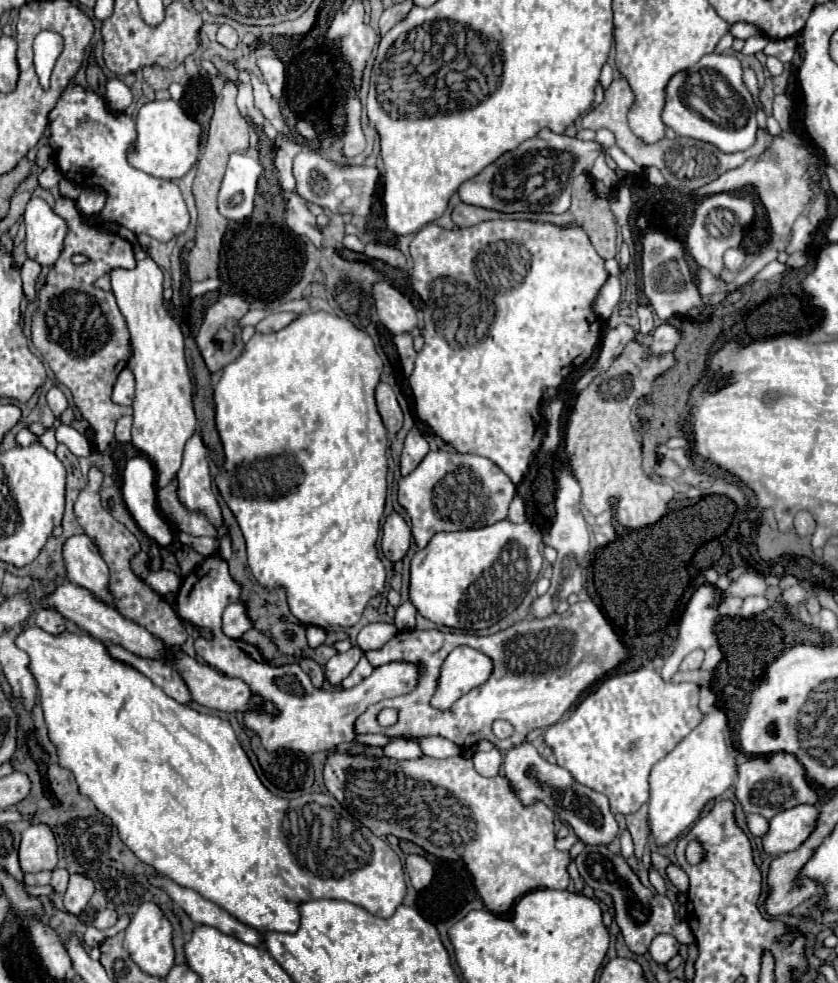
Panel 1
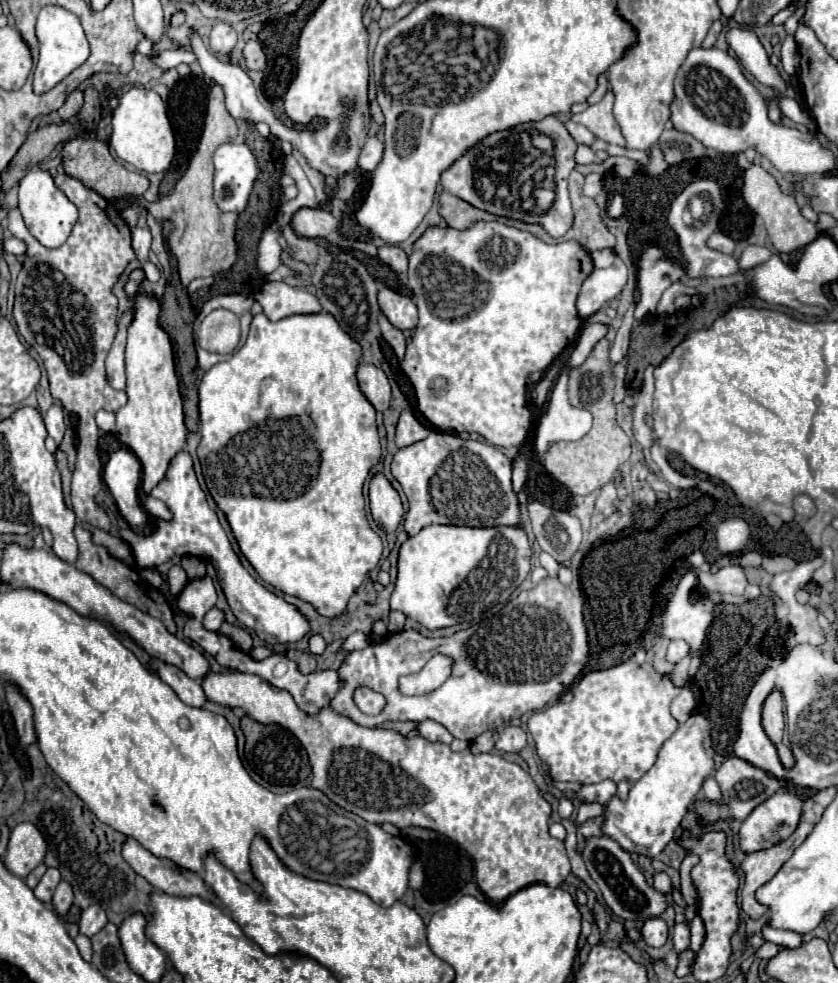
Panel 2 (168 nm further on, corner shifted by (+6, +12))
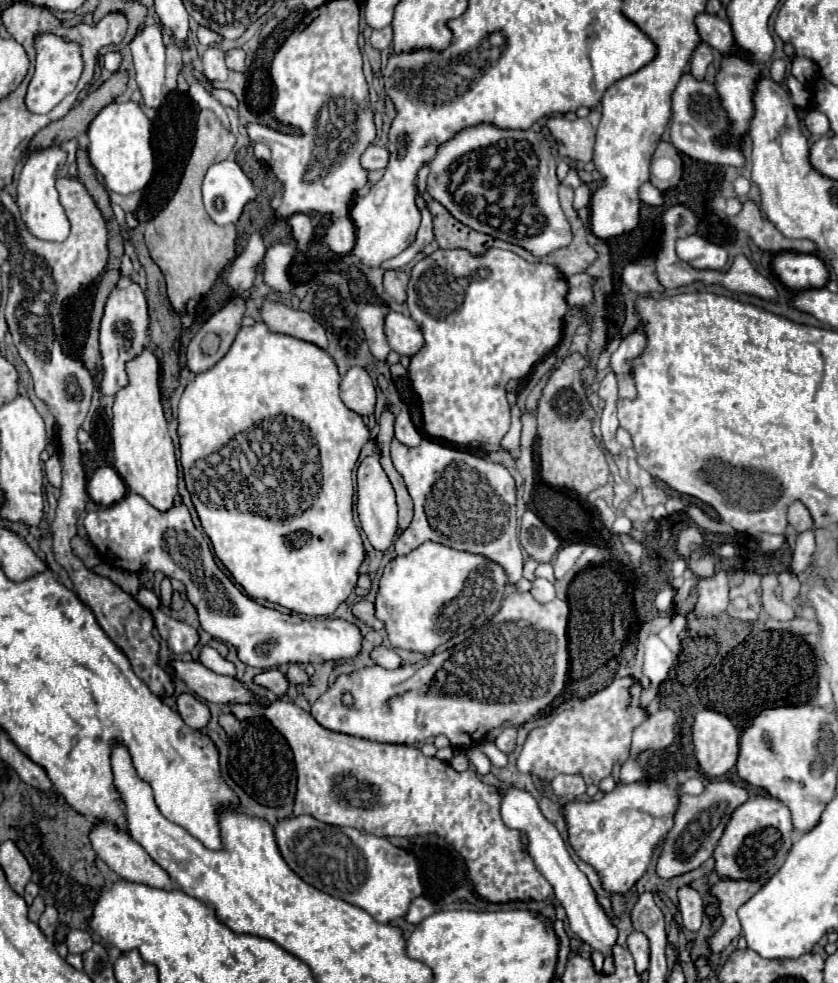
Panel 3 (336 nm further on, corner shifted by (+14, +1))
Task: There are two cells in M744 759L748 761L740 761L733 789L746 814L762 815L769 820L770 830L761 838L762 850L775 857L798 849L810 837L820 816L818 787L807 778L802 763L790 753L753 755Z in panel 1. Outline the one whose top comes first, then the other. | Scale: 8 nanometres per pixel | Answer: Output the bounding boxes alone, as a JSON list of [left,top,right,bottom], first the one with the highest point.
[[733,752,819,819],[761,804,820,857]]

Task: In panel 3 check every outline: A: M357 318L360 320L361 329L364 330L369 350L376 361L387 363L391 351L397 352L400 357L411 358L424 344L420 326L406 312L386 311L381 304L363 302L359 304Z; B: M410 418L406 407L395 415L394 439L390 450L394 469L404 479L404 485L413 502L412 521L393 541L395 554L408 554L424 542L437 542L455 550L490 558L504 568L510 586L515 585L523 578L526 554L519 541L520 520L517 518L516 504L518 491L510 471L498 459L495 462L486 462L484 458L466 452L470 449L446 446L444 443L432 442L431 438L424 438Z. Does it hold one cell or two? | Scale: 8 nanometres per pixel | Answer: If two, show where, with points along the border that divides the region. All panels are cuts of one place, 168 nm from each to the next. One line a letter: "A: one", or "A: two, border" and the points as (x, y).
A: two, border (386, 311), (383, 318), (383, 330), (391, 350)
B: two, border (424, 438), (415, 447), (408, 447), (394, 439)

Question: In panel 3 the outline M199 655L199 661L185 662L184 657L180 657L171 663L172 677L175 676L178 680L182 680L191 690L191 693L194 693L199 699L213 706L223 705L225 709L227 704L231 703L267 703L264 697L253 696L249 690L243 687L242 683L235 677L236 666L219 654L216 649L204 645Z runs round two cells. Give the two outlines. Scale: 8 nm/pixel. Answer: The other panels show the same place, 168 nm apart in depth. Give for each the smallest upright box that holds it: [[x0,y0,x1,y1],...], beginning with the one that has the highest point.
[[199,645,236,677],[171,657,267,709]]

